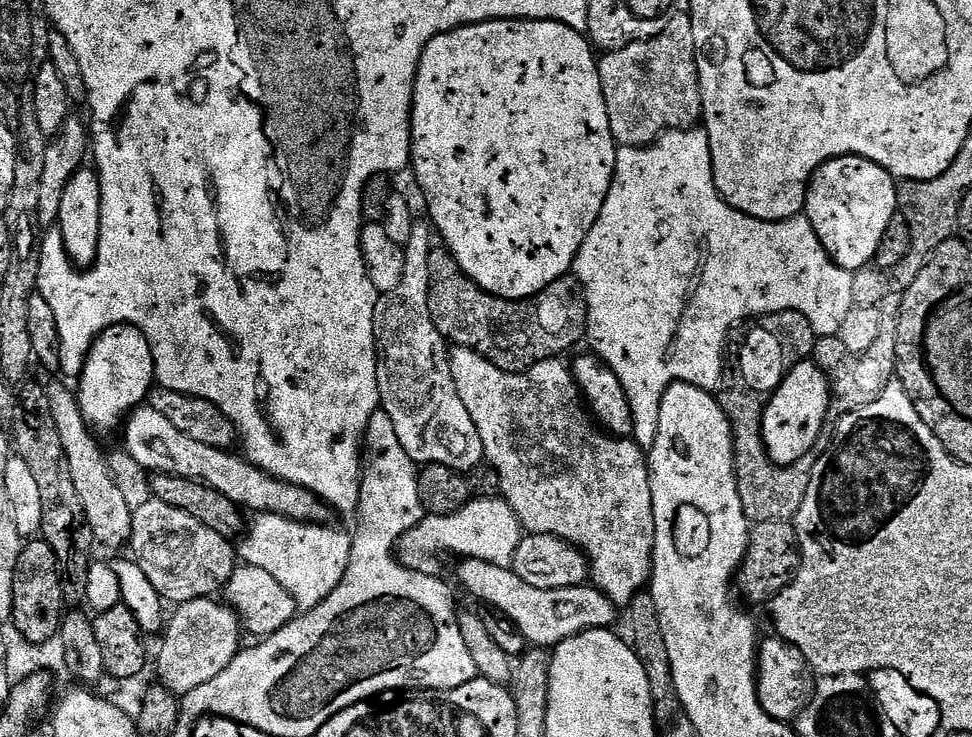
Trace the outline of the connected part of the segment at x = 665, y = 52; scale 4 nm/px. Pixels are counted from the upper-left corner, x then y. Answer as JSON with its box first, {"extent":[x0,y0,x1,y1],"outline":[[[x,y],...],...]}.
{"extent":[598,26,702,148],"outline":[[[672,26],[665,27],[663,32],[657,36],[652,36],[649,40],[639,40],[633,44],[627,44],[624,48],[615,50],[608,50],[603,53],[604,56],[600,60],[600,68],[598,64],[598,79],[600,81],[600,92],[604,95],[604,114],[606,117],[606,128],[612,131],[612,136],[617,140],[617,145],[625,148],[643,148],[650,145],[658,139],[663,132],[671,132],[673,130],[687,129],[687,124],[692,124],[701,119],[702,109],[700,106],[700,84],[696,79],[696,58],[692,42],[687,31],[684,32],[680,28],[672,28]]]}

